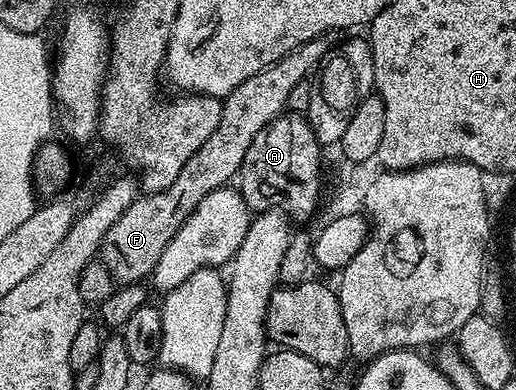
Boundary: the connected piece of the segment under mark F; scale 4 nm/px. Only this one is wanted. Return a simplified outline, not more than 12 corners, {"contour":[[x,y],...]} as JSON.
{"contour":[[317,37],[221,98],[220,124],[176,183],[108,227],[100,259],[142,283],[206,195],[326,58]]}

